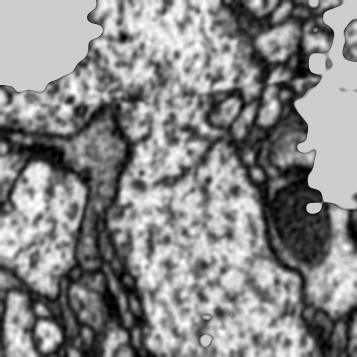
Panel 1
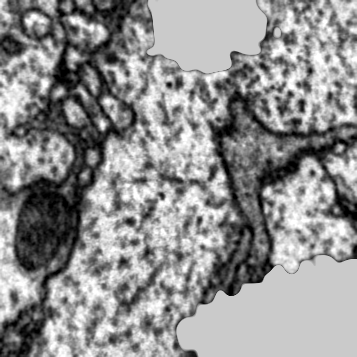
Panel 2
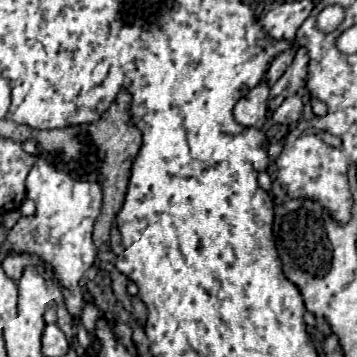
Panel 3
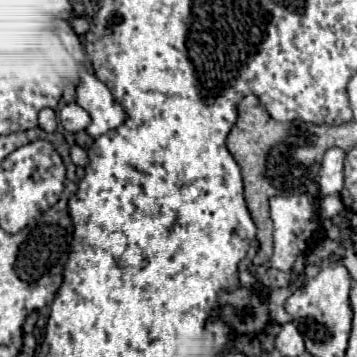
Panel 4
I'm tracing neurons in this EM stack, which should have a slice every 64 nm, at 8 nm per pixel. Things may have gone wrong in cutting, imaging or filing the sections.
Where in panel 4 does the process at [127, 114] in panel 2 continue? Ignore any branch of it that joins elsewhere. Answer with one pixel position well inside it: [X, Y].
[93, 96]

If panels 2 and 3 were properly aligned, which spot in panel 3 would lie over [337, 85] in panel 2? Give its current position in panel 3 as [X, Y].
[27, 80]

